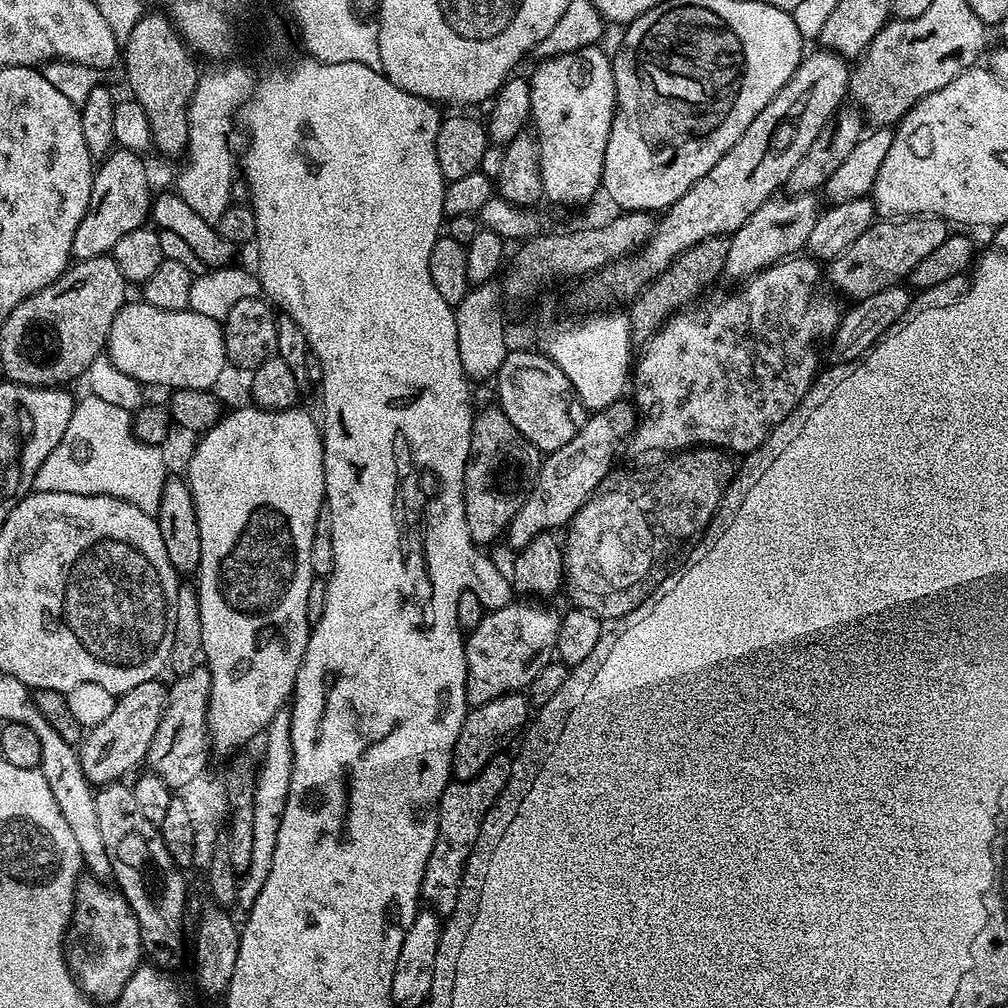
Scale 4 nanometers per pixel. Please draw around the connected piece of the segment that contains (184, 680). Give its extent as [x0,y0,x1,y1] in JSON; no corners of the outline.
[146,666,212,786]

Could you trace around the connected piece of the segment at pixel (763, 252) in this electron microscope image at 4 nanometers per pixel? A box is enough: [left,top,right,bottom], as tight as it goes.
[723,194,822,282]

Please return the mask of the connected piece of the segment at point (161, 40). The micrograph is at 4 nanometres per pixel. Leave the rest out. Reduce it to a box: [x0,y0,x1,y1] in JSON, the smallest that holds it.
[122,10,198,156]

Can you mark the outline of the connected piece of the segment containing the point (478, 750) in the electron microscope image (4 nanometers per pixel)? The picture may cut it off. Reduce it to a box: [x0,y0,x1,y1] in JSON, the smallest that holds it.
[452,692,530,780]

